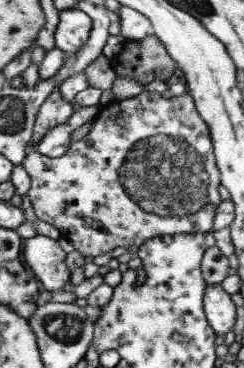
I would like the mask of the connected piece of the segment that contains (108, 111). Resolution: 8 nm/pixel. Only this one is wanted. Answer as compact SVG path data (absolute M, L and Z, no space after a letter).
M144 91L141 95L126 99L113 101L103 107L99 116L92 122L92 130L82 139L74 141L70 150L60 158L43 155L39 150L31 151L23 165L31 176L31 189L27 193L37 218L50 223L60 232L61 236L68 239L74 248L83 255L100 256L110 253L120 246L139 246L146 241L160 235L184 235L186 233L213 232L214 219L217 210L223 202L220 198L220 186L222 186L221 169L217 163L217 156L214 152L213 137L211 136L209 124L202 118L201 112L197 109L197 101L190 92L180 96L164 98L160 92Z

